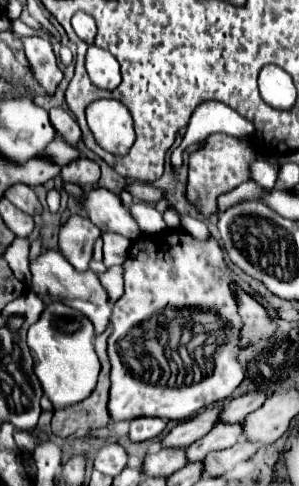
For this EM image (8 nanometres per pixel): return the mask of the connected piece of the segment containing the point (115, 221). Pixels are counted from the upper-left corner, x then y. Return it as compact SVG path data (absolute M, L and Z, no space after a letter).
M94 188L88 198L82 200L90 220L102 230L102 232L116 232L122 236L128 236L130 240L136 240L144 232L136 224L130 210L122 204L120 196L106 190L106 188Z

